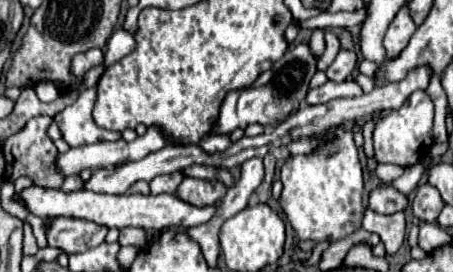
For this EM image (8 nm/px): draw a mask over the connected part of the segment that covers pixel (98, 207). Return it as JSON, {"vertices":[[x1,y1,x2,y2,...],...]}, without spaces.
{"vertices":[[32,185,22,195,16,195,16,201,24,199,30,213,38,217,80,217,88,221,96,221,106,227,142,227,142,229,156,229,162,231,166,227,176,229,188,229,194,225,202,225,210,221,216,213,216,205,204,205,196,207,186,201,182,201,176,195,124,195,124,197,104,197,100,193,92,191,76,191,76,193,64,193,62,189,40,189]]}

